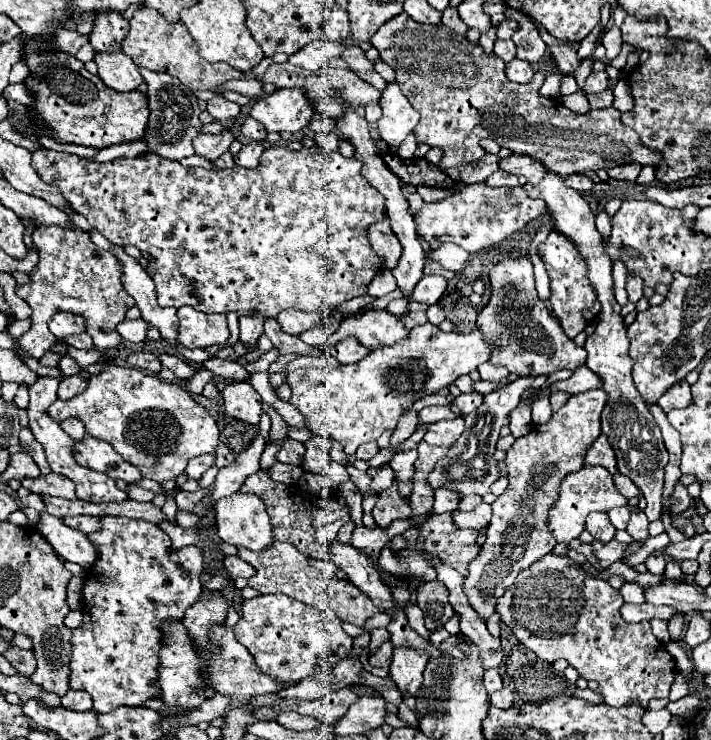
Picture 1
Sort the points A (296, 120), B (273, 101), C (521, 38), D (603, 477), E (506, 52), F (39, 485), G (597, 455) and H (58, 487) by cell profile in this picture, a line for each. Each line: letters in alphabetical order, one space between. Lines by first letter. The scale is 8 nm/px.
A B
C
D
E
F H
G

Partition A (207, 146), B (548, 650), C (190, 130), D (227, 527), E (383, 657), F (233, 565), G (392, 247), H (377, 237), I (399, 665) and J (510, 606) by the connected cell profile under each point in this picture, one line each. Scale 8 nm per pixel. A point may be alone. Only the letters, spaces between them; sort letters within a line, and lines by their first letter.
A
B J
C
D
E
F
G H
I

